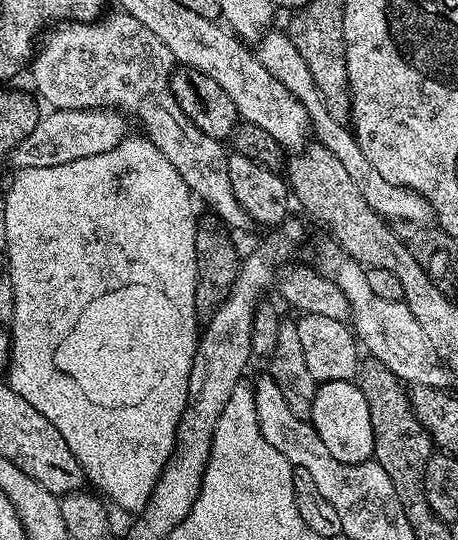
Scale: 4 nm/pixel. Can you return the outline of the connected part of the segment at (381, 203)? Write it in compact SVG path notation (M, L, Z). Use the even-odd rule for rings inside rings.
M267 31L257 41L256 55L260 63L268 70L268 74L275 76L302 103L304 110L310 116L313 135L314 132L318 135L315 136L317 143L323 144L328 150L332 150L332 154L336 154L336 158L340 158L344 170L348 170L352 182L356 182L360 194L364 194L364 202L368 202L368 206L372 206L372 210L376 210L376 214L380 214L388 222L425 225L432 216L430 204L420 193L399 184L384 182L384 178L380 178L380 174L376 174L376 170L372 170L368 158L364 158L364 154L360 150L353 131L347 125L345 128L342 125L345 123L328 110L316 82L312 82L312 70L308 70L308 62L304 62L304 58L300 56L300 50L290 41L289 35L285 31L274 31Z

